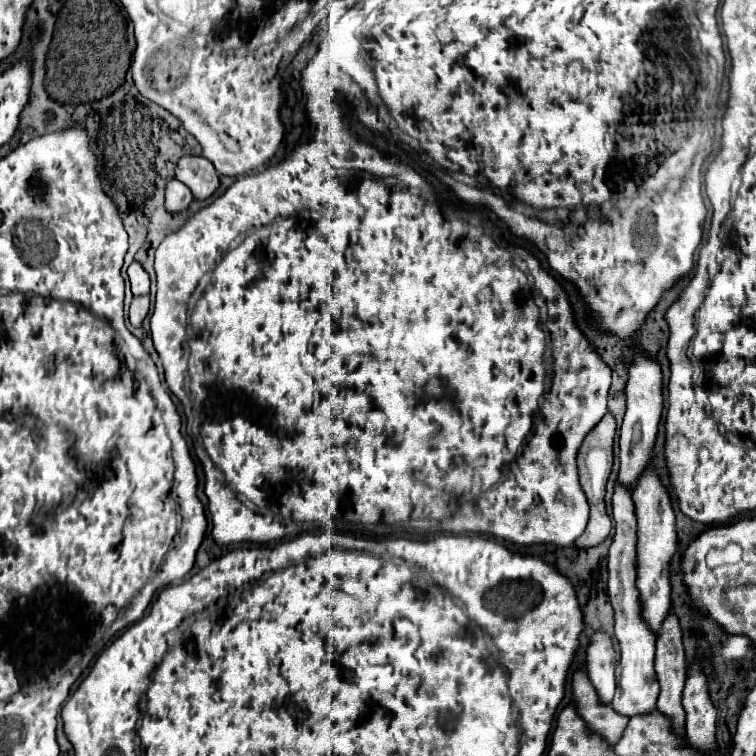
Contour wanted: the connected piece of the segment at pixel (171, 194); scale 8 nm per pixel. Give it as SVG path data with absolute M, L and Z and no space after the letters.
M171 179L167 183L167 189L165 189L165 207L167 211L183 211L187 209L191 203L191 189L187 189L185 183L181 183L179 179Z

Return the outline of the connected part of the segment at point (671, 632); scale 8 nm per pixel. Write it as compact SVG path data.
M669 611L669 615L665 617L665 621L661 623L659 631L657 631L657 649L655 649L655 673L661 685L661 693L657 699L657 709L661 713L665 713L667 717L671 717L673 721L673 729L675 733L685 733L685 711L681 709L681 689L685 685L685 671L687 671L687 663L685 663L685 651L683 651L683 641L681 641L683 633L681 633L681 625L679 625L679 617Z

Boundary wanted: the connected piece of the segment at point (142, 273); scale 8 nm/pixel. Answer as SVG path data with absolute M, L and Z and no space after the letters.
M133 261L127 269L129 281L131 281L131 291L133 295L149 295L149 273L141 267L141 263Z

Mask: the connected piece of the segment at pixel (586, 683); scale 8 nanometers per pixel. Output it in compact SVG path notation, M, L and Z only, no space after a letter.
M577 669L573 675L573 701L577 703L581 717L591 725L591 729L595 729L595 733L601 733L607 741L619 741L629 717L617 713L611 705L601 703L585 669Z

